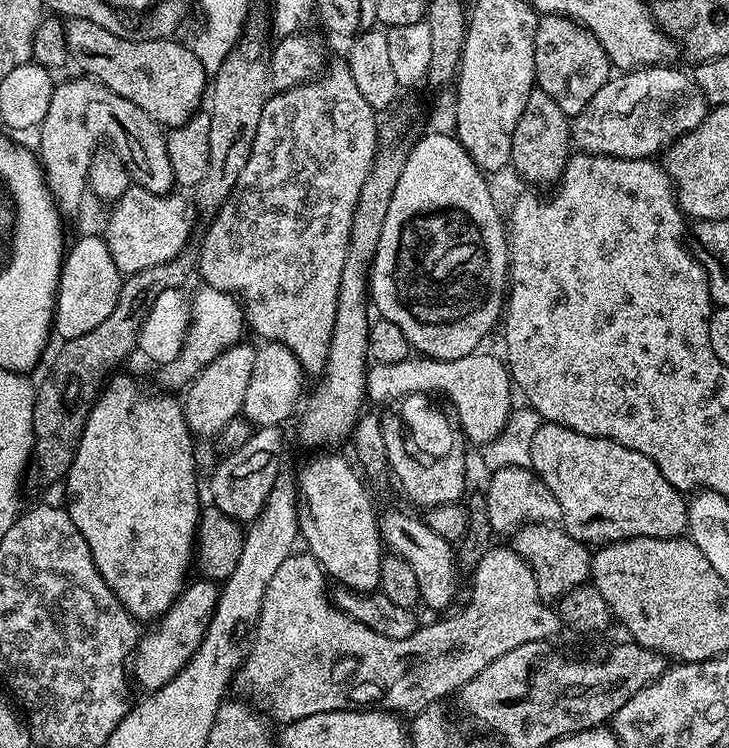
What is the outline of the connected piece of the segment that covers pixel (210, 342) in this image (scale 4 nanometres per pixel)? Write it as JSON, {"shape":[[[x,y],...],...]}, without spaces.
{"shape":[[[200,286],[196,293],[191,293],[191,320],[188,332],[185,334],[181,352],[168,364],[159,365],[161,389],[176,390],[172,388],[187,389],[188,385],[196,379],[201,372],[218,354],[222,354],[224,348],[229,348],[241,343],[243,332],[246,332],[243,307],[230,292],[214,290],[207,286]]]}

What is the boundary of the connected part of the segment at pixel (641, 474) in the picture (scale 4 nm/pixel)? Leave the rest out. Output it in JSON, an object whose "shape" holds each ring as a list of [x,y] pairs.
{"shape":[[[541,423],[540,429],[533,436],[530,446],[533,472],[550,486],[550,494],[558,498],[563,527],[576,540],[589,546],[603,546],[614,540],[629,540],[639,536],[650,538],[683,537],[688,526],[688,506],[685,497],[666,478],[662,478],[662,470],[646,458],[646,454],[638,454],[638,450],[630,450],[613,440],[601,436],[578,434],[578,430],[570,430],[561,424]]]}

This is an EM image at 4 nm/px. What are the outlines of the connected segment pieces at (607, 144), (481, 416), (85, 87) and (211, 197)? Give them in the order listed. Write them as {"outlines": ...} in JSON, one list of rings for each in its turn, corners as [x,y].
{"outlines":[[[[648,65],[611,77],[579,115],[573,117],[570,140],[575,149],[598,156],[649,159],[671,145],[678,137],[696,129],[708,115],[710,105],[689,73],[687,75],[672,67],[676,66]]],[[[477,350],[466,358],[453,360],[430,360],[416,354],[393,364],[373,363],[368,369],[367,399],[384,404],[387,400],[399,402],[413,394],[424,394],[420,392],[441,392],[452,403],[451,411],[461,433],[471,443],[473,440],[479,446],[487,446],[502,432],[514,409],[514,385],[505,361],[484,351]]],[[[83,74],[77,75],[77,80],[64,80],[55,85],[53,97],[50,98],[50,106],[47,107],[46,116],[38,127],[40,134],[40,148],[38,147],[38,159],[40,167],[44,169],[44,181],[48,183],[48,189],[52,192],[52,198],[61,213],[76,212],[80,208],[80,199],[86,196],[88,186],[88,171],[92,155],[95,154],[101,143],[100,136],[105,136],[112,151],[117,152],[122,158],[124,168],[128,172],[129,181],[138,187],[144,187],[154,194],[166,196],[173,191],[176,179],[174,172],[170,170],[170,156],[166,154],[166,142],[168,137],[165,129],[155,124],[150,114],[138,110],[134,102],[122,98],[122,94],[114,94],[106,86]]],[[[264,15],[251,17],[248,24],[240,43],[226,54],[222,66],[218,66],[210,80],[212,105],[206,108],[210,118],[210,162],[206,162],[206,175],[194,189],[195,207],[208,218],[215,216],[224,205],[234,190],[234,182],[238,182],[238,174],[242,174],[242,166],[246,166],[246,158],[250,158],[254,134],[258,134],[258,122],[270,92],[270,39],[267,38],[270,22]]]]}

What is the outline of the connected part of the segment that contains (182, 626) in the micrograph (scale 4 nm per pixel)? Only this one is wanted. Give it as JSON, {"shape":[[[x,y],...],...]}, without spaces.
{"shape":[[[196,578],[189,583],[180,597],[151,625],[148,633],[139,637],[135,653],[130,661],[130,672],[148,692],[156,692],[170,682],[188,665],[190,658],[204,641],[216,604],[220,600],[221,585],[207,578]]]}

